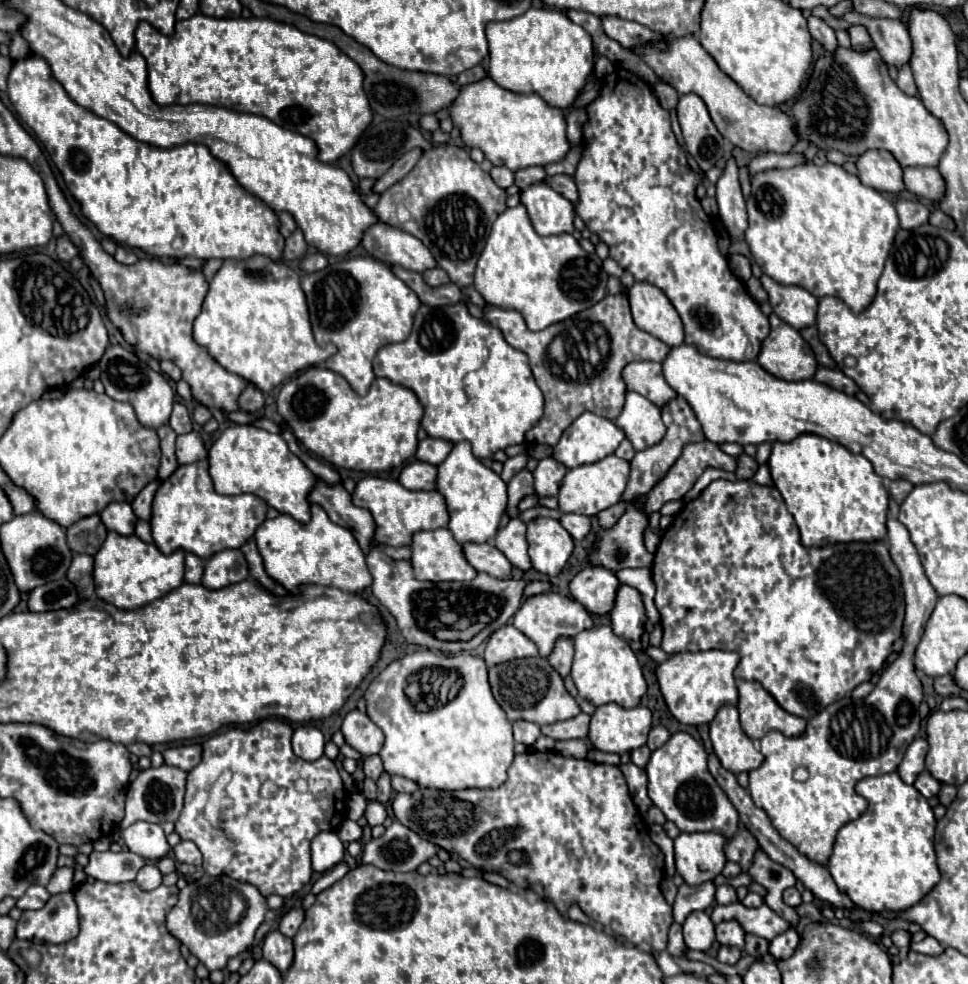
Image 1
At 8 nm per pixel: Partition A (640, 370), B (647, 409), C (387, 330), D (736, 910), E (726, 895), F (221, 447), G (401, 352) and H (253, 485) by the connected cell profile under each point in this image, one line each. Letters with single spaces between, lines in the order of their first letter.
A
B
C
D
E
F H
G

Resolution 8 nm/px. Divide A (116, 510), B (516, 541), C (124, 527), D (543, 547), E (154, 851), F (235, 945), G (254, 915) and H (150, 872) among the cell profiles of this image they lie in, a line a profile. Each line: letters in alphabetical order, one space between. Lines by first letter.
A C
B
D
E
F G
H

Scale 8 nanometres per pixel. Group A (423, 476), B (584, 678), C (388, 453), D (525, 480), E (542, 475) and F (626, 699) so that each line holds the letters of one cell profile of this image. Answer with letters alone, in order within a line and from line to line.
A
B F
C
D
E

